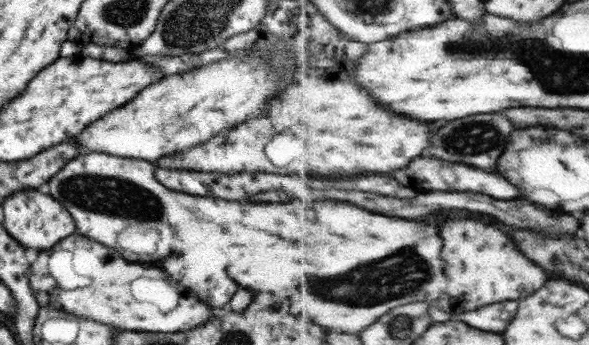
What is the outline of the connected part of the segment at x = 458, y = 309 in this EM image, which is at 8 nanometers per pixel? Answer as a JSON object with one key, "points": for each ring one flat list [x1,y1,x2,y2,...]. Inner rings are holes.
{"points":[[460,218,447,221,442,229,446,263,450,271,450,289,446,299,439,299,438,306,450,315,462,315,492,303,526,299,534,291,542,289,548,281,546,271,528,259,524,252,516,248,510,237,484,221]]}

